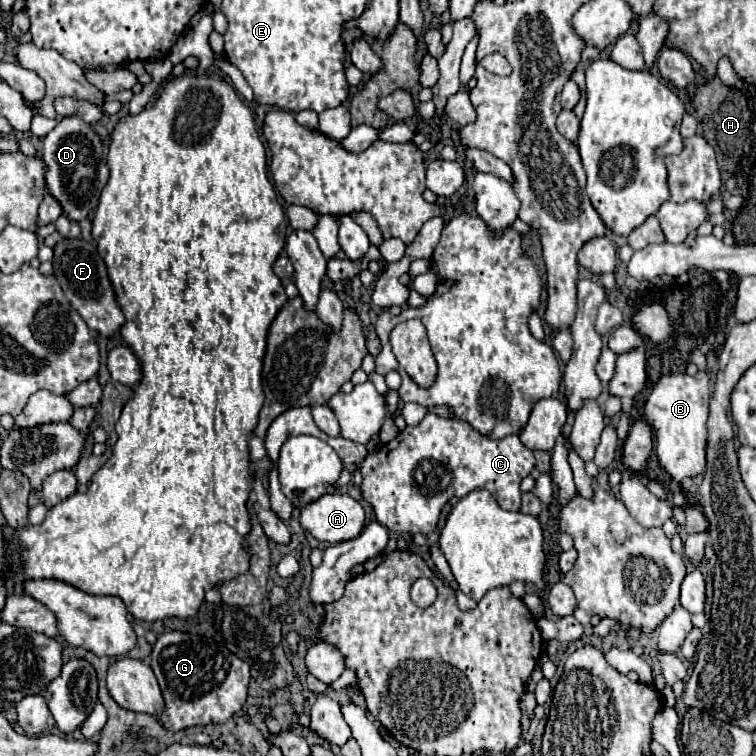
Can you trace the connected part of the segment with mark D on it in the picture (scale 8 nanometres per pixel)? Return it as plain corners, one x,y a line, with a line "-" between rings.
76,114
60,118
54,130
44,138
42,160
46,164
46,188
62,206
64,216
70,222
82,222
90,218
98,206
100,192
110,176
104,160
102,140
96,130

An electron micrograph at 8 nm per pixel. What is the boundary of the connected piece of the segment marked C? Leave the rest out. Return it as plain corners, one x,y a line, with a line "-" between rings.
426,414
418,426
406,426
392,442
368,454
362,462
362,496
374,508
380,524
394,532
432,534
444,504
474,488
486,488
504,510
520,510
520,482
534,468
534,452
518,436
494,440
476,432
464,420
444,420

